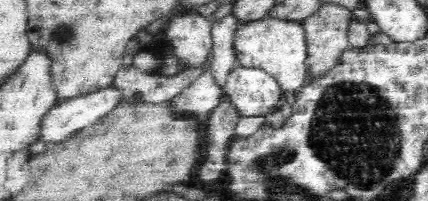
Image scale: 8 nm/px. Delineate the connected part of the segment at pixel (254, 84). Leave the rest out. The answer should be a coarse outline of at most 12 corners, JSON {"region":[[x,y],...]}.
{"region":[[234,65],[224,87],[242,117],[283,101],[280,83],[260,67]]}

